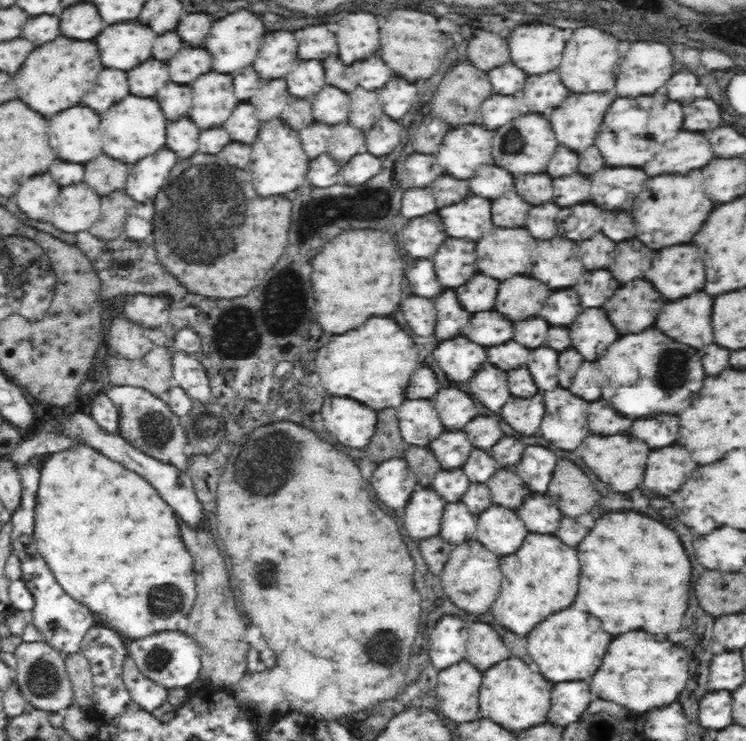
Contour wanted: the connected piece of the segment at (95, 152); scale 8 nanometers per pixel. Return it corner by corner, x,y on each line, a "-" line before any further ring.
74,106
48,120
50,146
60,160
86,164
104,154
100,142
100,118
94,110

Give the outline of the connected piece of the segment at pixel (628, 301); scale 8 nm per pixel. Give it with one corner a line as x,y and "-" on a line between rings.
632,280
614,292
614,296
604,304
604,310
616,330
620,334
628,334
650,328
656,322
664,302
664,296
660,296
650,282

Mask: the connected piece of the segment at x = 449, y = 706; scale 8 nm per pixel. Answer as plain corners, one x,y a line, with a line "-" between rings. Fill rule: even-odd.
464,660
438,672
436,700
440,712
454,722
472,722
478,718
478,690
482,672

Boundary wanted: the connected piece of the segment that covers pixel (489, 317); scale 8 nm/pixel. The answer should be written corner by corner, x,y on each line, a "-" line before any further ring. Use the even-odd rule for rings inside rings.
476,312
464,326
464,336
480,346
502,344
512,338
512,322
504,320
498,312

